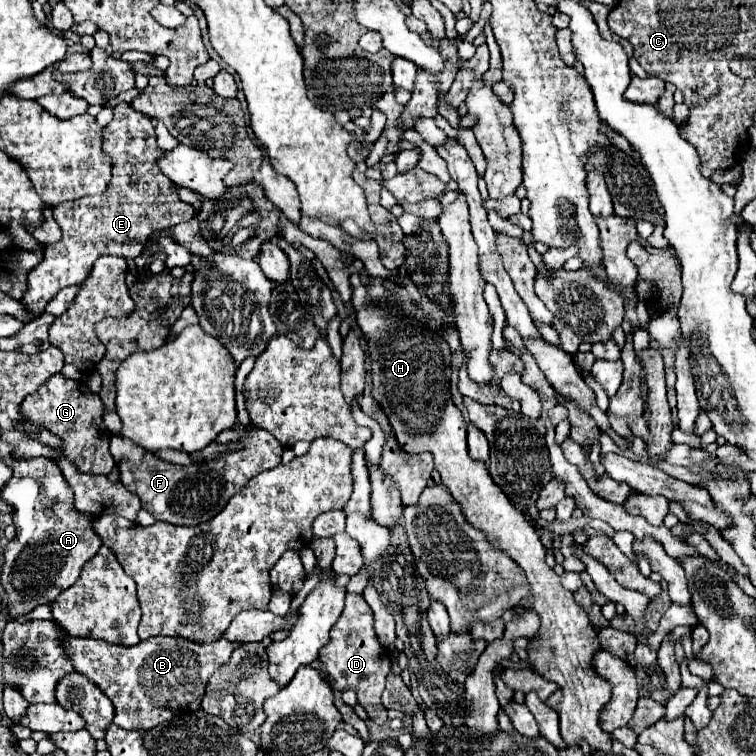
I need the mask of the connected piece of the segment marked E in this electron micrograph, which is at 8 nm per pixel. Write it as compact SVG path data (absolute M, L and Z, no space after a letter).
M119 103L113 121L103 129L103 151L111 157L113 177L101 195L81 197L53 207L55 221L61 225L61 241L47 245L43 261L29 273L29 289L23 301L29 309L43 313L45 305L59 293L59 289L83 283L95 259L103 255L117 255L133 261L141 255L143 243L153 231L167 229L193 219L195 209L177 197L175 185L159 173L157 159L163 150L157 145L155 129L147 115L135 111L127 103Z

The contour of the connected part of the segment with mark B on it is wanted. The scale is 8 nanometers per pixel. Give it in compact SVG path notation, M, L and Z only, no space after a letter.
M67 635L65 647L75 669L113 701L113 723L127 731L145 731L169 721L169 713L199 709L211 673L223 667L233 653L227 639L195 643L183 637L151 637L135 647L119 647L99 639Z

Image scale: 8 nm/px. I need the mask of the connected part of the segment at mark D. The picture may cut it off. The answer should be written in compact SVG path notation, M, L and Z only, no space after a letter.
M345 595L345 609L337 623L331 627L331 641L319 651L319 661L335 681L335 689L355 689L367 715L379 725L387 721L387 709L381 703L381 693L385 689L385 677L391 671L391 657L389 651L377 641L373 631L373 611L363 595Z

